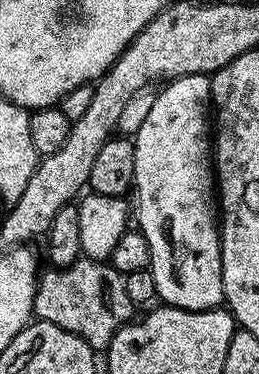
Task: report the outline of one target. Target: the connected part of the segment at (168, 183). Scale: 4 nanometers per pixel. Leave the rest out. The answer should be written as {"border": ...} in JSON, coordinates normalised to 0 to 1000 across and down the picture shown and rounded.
{"border":[[[734,198],[695,209],[656,211],[602,249],[591,289],[575,289],[575,310],[560,310],[560,332],[514,361],[521,382],[521,495],[517,527],[537,527],[533,612],[548,615],[560,642],[575,642],[583,676],[579,722],[591,749],[606,749],[606,797],[618,810],[680,818],[703,829],[826,829],[865,816],[861,751],[853,749],[853,663],[846,660],[849,596],[838,591],[838,479],[822,441],[822,337],[807,318],[819,313],[815,211],[792,198]]]}

